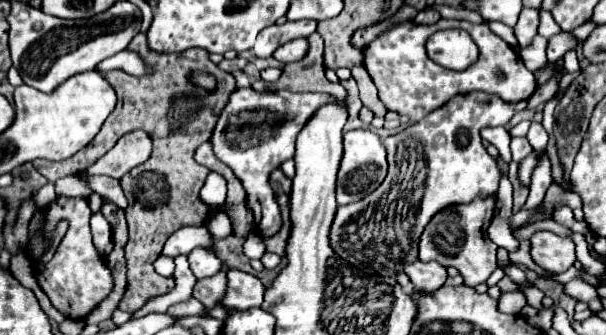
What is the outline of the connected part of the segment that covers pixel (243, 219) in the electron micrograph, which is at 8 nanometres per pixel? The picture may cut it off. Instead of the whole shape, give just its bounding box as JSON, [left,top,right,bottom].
[220,203,254,237]

